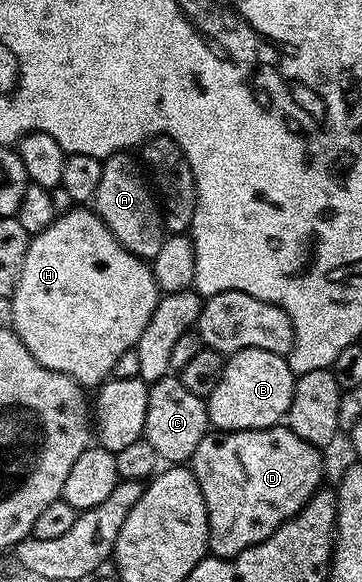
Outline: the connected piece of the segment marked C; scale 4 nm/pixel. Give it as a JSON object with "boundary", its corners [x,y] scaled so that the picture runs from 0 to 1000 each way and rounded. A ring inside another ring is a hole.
{"boundary":[[[459,643],[448,651],[412,660],[406,723],[398,753],[420,765],[434,787],[470,799],[503,799],[533,790],[541,765],[583,739],[569,687],[519,675],[500,649]]]}

